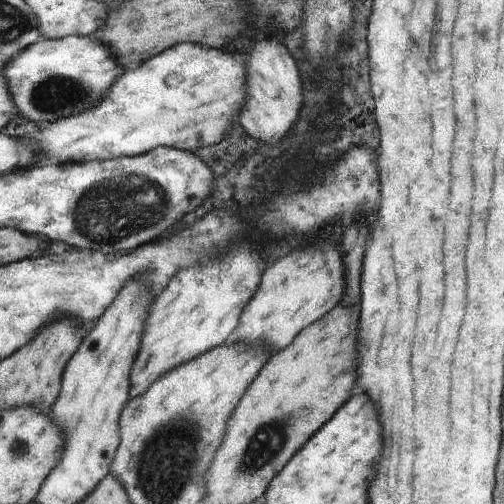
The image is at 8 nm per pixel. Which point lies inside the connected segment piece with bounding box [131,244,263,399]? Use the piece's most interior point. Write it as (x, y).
(200, 310)

